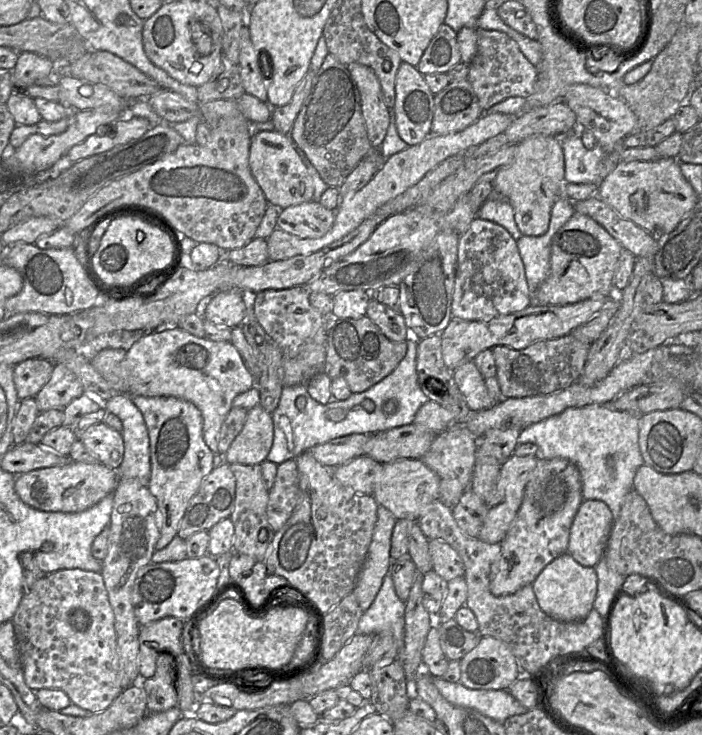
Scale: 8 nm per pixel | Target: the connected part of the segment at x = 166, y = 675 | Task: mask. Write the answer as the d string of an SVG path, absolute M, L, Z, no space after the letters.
M161 652L156 660L155 674L144 679L148 713L164 712L177 706L174 675L178 669L176 659L169 652Z

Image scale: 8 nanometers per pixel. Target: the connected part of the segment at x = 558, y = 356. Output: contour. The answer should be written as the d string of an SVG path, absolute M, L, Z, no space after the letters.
M571 334L540 340L523 349L497 345L492 348L496 365L496 378L503 398L544 396L557 393L581 376L591 344L576 339Z

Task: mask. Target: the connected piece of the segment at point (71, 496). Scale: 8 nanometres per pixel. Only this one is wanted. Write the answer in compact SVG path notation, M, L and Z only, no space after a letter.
M70 460L63 465L35 469L16 476L14 488L25 504L40 511L77 513L91 508L113 494L118 482L117 470L100 462Z

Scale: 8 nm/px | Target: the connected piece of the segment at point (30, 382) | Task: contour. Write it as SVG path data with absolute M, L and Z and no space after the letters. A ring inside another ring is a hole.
M30 358L13 367L13 380L20 400L35 397L49 381L54 363L42 358Z

